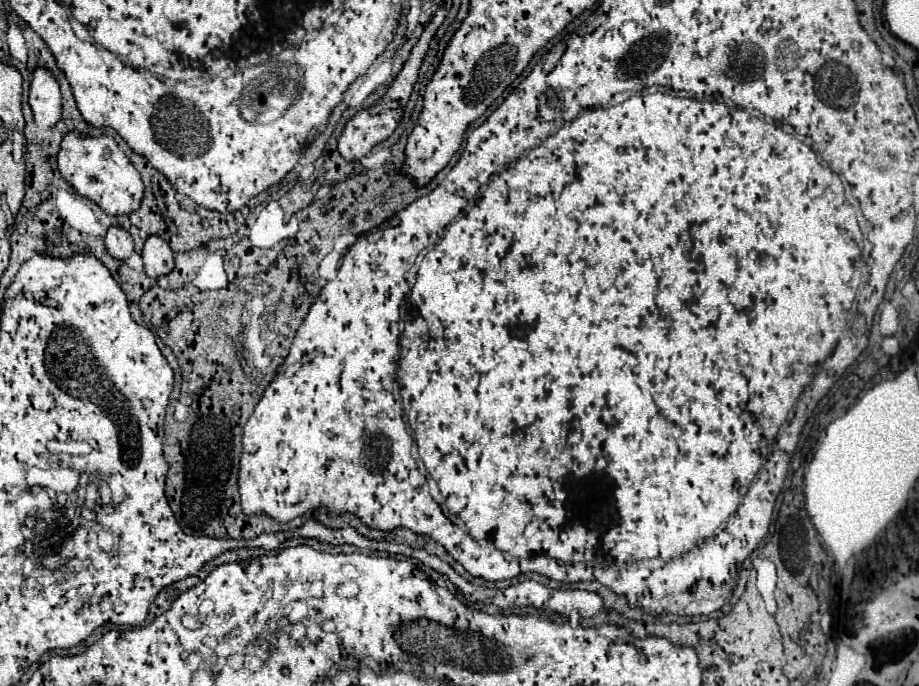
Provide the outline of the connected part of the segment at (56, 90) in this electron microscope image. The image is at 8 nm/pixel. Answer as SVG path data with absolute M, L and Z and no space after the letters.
M46 67L34 69L34 79L30 85L30 107L34 113L34 121L38 129L50 129L56 121L62 119L60 105L60 85L56 77Z

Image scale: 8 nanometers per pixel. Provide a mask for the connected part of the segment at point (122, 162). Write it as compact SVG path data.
M76 131L66 133L60 143L58 171L68 183L72 183L76 193L94 199L98 207L110 215L126 215L140 207L144 193L142 179L134 169L134 165L124 155L124 151L118 147L118 143L108 135L88 137Z

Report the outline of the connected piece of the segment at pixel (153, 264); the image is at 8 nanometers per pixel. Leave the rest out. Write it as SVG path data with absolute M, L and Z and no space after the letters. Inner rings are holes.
M150 235L146 239L142 257L144 257L144 269L146 269L148 277L152 277L152 279L170 273L174 267L174 251L158 235Z

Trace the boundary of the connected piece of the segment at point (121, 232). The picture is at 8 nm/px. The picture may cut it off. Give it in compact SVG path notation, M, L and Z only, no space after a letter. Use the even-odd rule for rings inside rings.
M112 225L108 229L108 233L104 237L104 245L106 245L108 253L120 261L126 261L134 251L134 243L132 243L130 233L118 225Z

